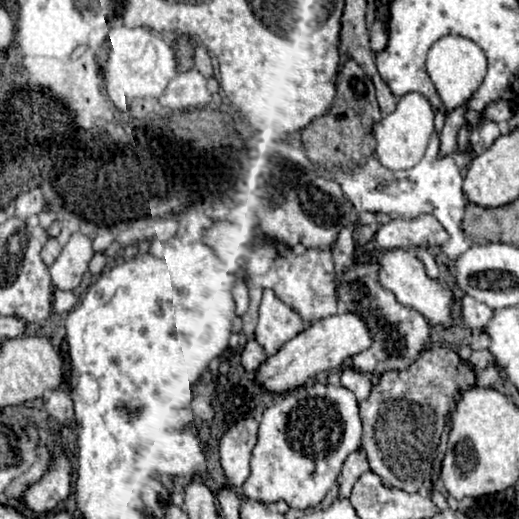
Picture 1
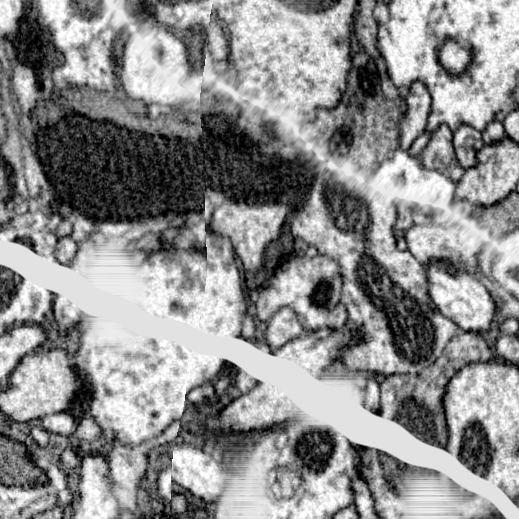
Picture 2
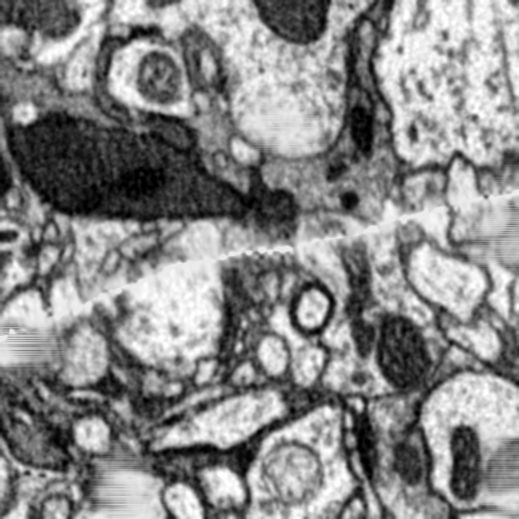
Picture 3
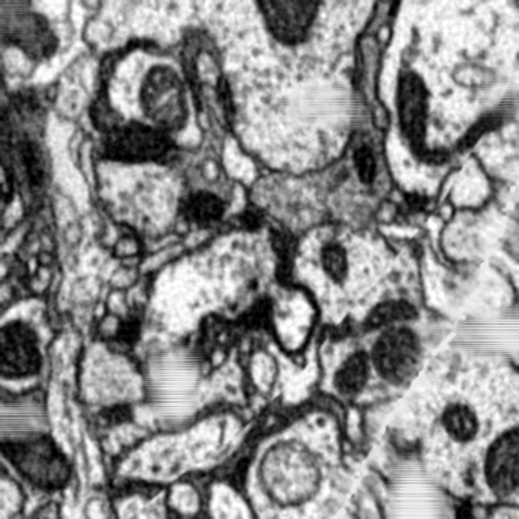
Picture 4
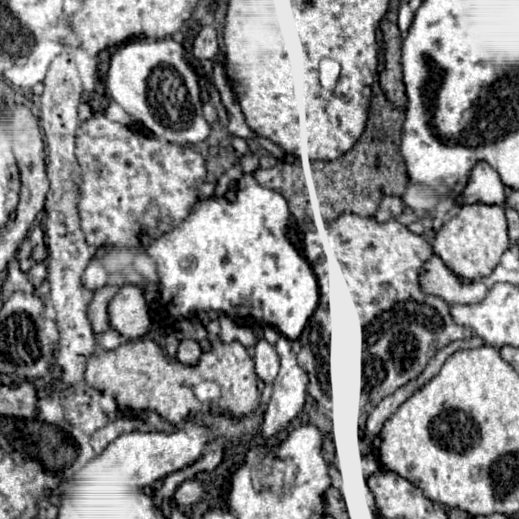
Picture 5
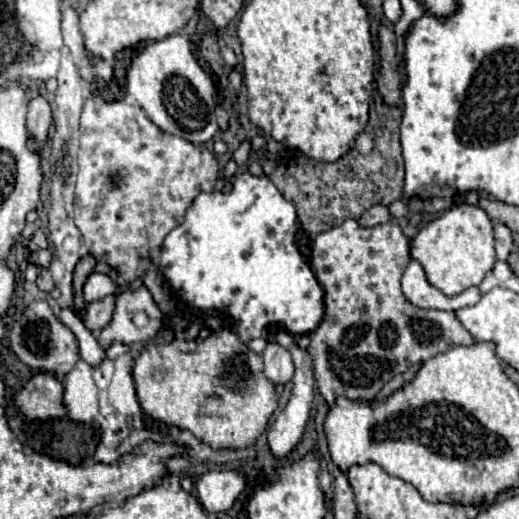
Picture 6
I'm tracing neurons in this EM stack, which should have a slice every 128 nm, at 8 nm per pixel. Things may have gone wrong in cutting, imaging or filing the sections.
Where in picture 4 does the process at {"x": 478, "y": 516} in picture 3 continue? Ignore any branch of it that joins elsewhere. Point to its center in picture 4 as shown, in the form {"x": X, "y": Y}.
{"x": 505, "y": 518}

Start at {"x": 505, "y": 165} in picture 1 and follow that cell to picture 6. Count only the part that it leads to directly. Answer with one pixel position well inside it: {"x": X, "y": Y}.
{"x": 458, "y": 250}

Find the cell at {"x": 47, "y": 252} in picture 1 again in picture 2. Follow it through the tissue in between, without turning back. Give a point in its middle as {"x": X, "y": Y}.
{"x": 66, "y": 251}

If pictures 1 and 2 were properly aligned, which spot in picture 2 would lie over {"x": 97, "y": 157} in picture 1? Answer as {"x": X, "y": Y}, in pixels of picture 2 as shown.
{"x": 108, "y": 145}

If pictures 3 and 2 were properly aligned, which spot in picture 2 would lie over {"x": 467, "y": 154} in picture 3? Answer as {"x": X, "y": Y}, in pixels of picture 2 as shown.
{"x": 474, "y": 127}

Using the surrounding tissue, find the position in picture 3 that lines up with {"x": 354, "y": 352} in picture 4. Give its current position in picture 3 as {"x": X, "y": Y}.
{"x": 357, "y": 351}

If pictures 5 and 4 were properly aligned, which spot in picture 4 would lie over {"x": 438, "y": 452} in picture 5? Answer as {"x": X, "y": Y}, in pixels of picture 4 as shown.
{"x": 439, "y": 440}

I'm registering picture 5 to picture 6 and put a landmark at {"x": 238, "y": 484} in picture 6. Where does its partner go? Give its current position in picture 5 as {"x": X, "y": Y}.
{"x": 224, "y": 486}

